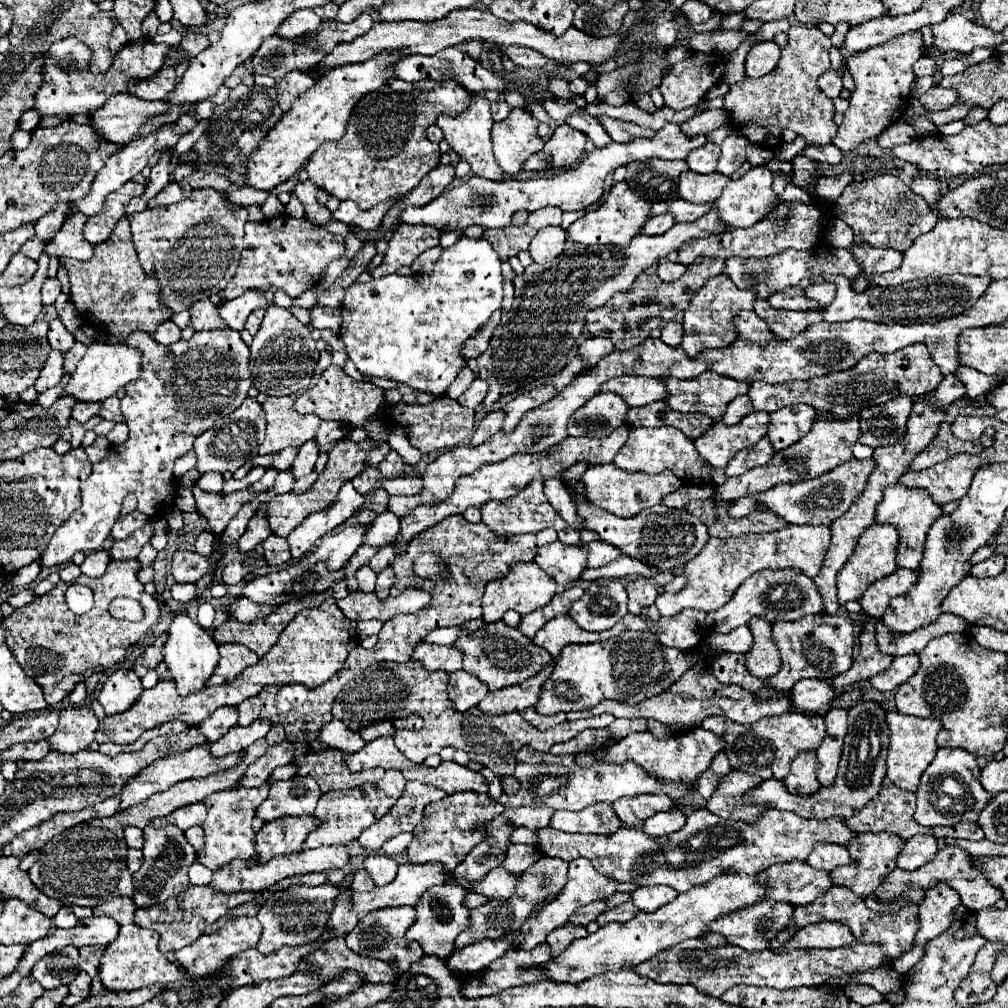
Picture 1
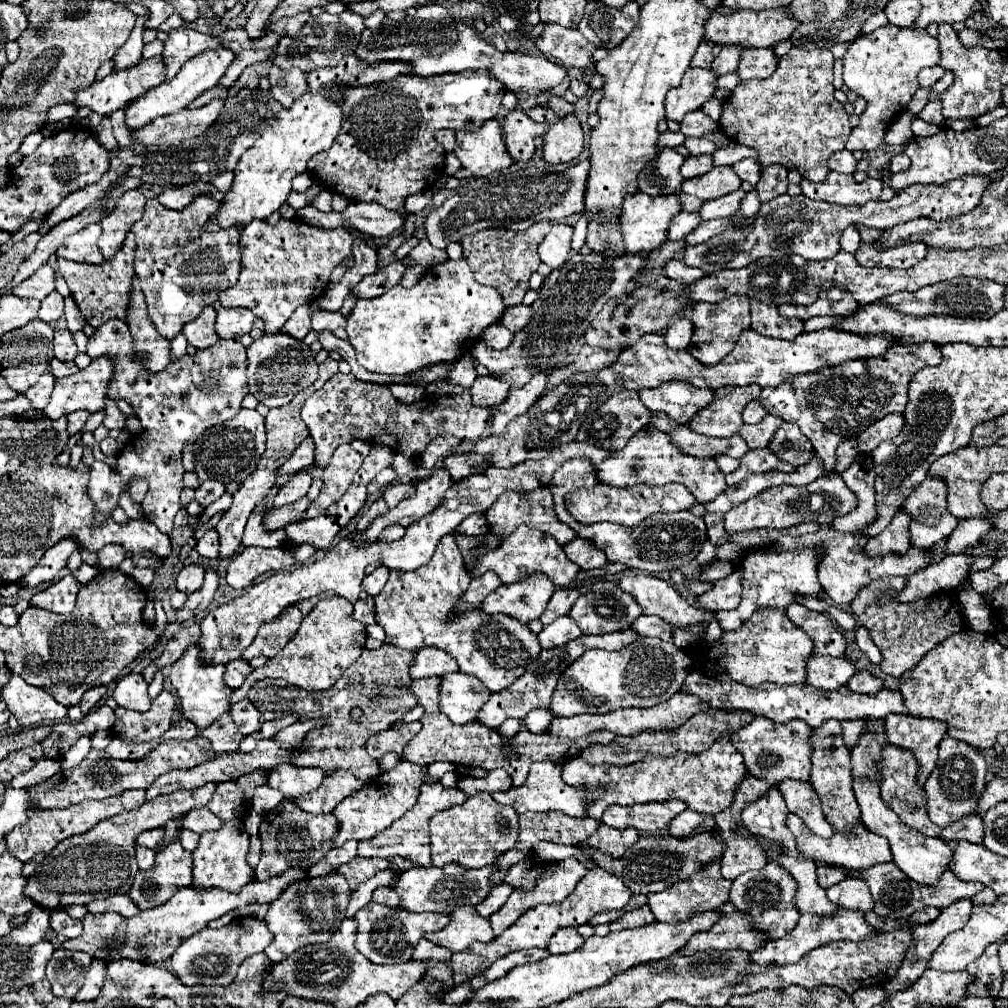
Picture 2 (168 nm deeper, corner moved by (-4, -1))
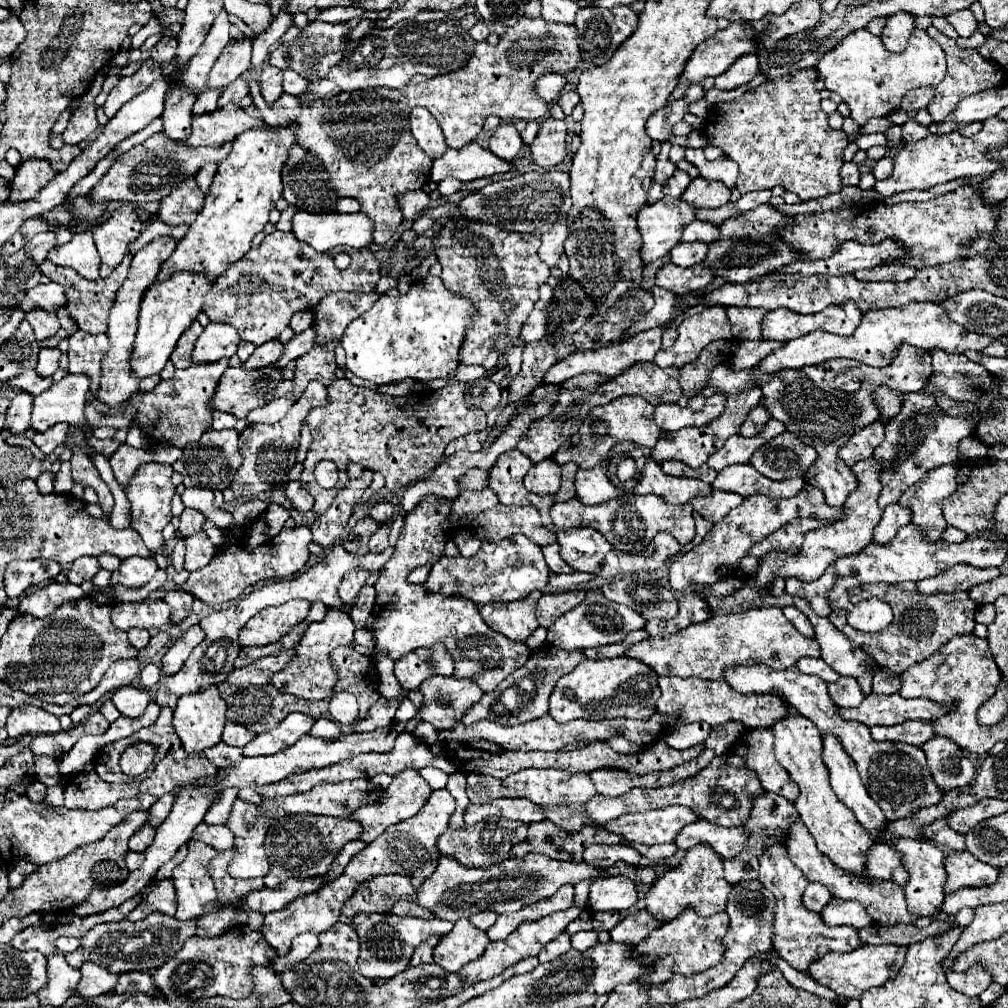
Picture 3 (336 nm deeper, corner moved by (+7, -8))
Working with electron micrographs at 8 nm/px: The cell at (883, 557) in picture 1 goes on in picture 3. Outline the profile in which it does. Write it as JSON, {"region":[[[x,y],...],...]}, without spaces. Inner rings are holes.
{"region":[[[890,504],[884,508],[880,524],[874,528],[874,542],[890,542],[894,534],[912,520],[912,510],[900,504]]]}

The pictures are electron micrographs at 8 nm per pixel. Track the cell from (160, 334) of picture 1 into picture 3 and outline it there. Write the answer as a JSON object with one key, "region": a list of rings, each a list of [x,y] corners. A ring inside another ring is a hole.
{"region":[[[158,236],[158,238],[154,238],[148,246],[144,246],[142,250],[138,250],[134,254],[128,278],[118,288],[116,302],[114,302],[114,306],[110,310],[110,322],[108,322],[108,332],[106,332],[108,338],[110,338],[110,348],[108,348],[108,352],[102,358],[102,380],[100,380],[100,390],[98,390],[98,400],[102,404],[106,404],[108,408],[118,408],[122,402],[126,402],[138,390],[138,382],[140,380],[134,378],[134,374],[130,370],[130,346],[134,342],[136,328],[138,328],[140,302],[142,302],[144,292],[154,282],[162,262],[166,262],[170,258],[174,248],[176,248],[176,240],[172,236]]]}

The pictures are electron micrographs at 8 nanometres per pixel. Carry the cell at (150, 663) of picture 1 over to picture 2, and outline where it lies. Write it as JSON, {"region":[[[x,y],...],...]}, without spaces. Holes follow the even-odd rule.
{"region":[[[193,623],[193,625],[189,625],[189,627],[183,627],[183,629],[177,633],[177,635],[181,635],[181,637],[173,637],[173,639],[169,639],[167,645],[165,645],[165,651],[163,651],[157,659],[153,659],[153,663],[151,663],[149,667],[145,667],[143,677],[145,677],[147,681],[151,681],[151,677],[153,677],[155,671],[159,671],[159,669],[171,665],[171,663],[181,655],[181,651],[193,641],[193,635],[191,635],[193,631],[195,631],[195,643],[197,643],[197,641],[199,641],[199,635],[201,635],[199,625]]]}

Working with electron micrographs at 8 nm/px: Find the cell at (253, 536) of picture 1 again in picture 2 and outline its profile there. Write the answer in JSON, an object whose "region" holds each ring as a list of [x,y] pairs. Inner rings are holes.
{"region":[[[307,469],[291,475],[289,481],[279,489],[273,507],[283,507],[283,505],[289,505],[289,503],[297,501],[299,497],[303,497],[309,491],[311,481],[313,481],[313,477],[311,477],[311,473]]]}

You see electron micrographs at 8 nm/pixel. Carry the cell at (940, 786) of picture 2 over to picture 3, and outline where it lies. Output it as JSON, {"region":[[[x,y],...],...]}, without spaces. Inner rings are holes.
{"region":[[[934,736],[922,744],[922,750],[928,758],[934,782],[938,782],[944,792],[954,786],[968,786],[974,780],[976,768],[950,738]]]}

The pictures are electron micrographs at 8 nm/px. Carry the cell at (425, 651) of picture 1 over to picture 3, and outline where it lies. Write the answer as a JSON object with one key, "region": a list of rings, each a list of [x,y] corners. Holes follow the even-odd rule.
{"region":[[[440,642],[412,650],[404,658],[396,660],[394,668],[394,674],[404,690],[418,688],[430,676],[452,676],[452,672],[454,660]]]}

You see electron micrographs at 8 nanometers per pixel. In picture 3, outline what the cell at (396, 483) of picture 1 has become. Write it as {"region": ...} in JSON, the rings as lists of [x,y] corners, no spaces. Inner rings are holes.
{"region":[[[378,502],[370,508],[370,518],[378,524],[388,522],[392,516],[394,516],[394,504],[390,504],[390,502]]]}

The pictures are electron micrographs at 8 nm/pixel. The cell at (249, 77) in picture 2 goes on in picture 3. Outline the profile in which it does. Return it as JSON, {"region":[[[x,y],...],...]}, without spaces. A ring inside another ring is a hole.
{"region":[[[238,78],[230,88],[226,88],[218,98],[218,108],[224,108],[226,104],[240,104],[240,100],[248,94],[248,82],[244,78]]]}

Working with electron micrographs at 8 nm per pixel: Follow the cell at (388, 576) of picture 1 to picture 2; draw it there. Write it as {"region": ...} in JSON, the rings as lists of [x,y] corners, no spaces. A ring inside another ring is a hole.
{"region":[[[445,535],[425,567],[415,571],[391,571],[387,585],[375,597],[377,623],[387,633],[385,643],[393,643],[403,649],[421,649],[425,645],[443,649],[457,659],[461,671],[481,679],[491,693],[499,693],[527,671],[541,653],[541,645],[537,643],[537,635],[509,615],[469,611],[469,615],[461,615],[461,619],[453,619],[453,623],[449,623],[449,611],[461,597],[461,591],[469,585],[469,579],[471,577],[465,571],[465,563],[453,535]]]}

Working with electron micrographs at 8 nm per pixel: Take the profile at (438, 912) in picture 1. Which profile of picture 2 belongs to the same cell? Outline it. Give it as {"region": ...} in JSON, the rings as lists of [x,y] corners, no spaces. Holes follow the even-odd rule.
{"region":[[[471,905],[457,907],[453,913],[449,913],[449,919],[451,921],[447,927],[425,935],[425,939],[435,945],[447,947],[451,953],[457,953],[467,949],[475,941],[489,943],[495,937],[489,927],[489,921],[481,917]]]}

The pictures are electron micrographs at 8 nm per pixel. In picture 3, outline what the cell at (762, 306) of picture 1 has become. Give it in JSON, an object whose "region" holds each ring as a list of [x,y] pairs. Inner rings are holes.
{"region":[[[726,308],[728,320],[732,322],[734,340],[760,340],[760,322],[766,314],[762,308]]]}

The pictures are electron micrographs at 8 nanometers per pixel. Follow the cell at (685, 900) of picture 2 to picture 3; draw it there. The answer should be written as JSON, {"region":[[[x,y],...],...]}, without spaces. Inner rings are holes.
{"region":[[[694,846],[686,852],[676,868],[668,870],[654,882],[654,886],[650,886],[646,894],[646,910],[660,922],[674,920],[688,908],[696,910],[700,916],[712,916],[726,910],[730,890],[732,884],[726,882],[722,872],[722,858],[718,858],[718,854],[714,854],[714,850],[710,850],[708,846]]]}

